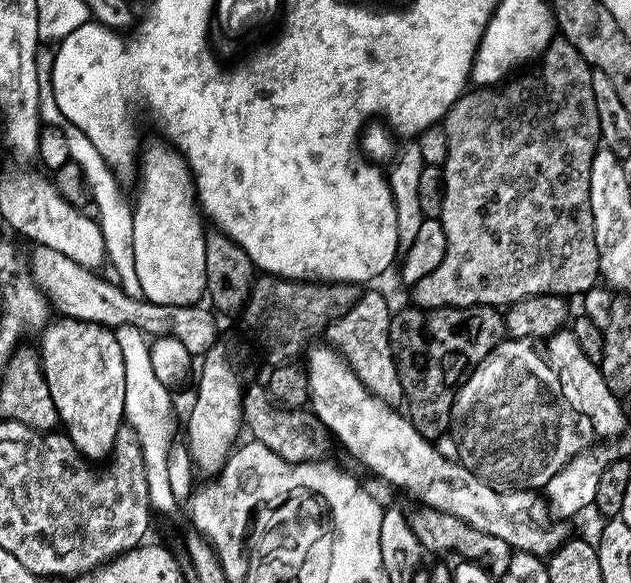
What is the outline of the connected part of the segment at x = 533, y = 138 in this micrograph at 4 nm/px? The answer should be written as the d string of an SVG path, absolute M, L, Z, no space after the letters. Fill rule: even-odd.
M556 36L553 37L550 45L545 48L544 53L540 55L535 65L527 72L521 73L519 76L513 77L511 80L505 81L503 84L497 84L491 88L473 89L473 94L471 94L471 92L465 92L461 94L460 99L450 107L442 123L448 151L446 152L446 158L442 165L442 197L438 203L438 219L442 224L442 228L445 229L448 243L446 244L446 254L445 259L442 260L442 264L439 264L434 272L430 272L428 276L423 276L423 278L418 280L416 285L411 287L410 292L412 292L412 298L416 301L413 303L415 303L419 309L433 310L434 308L442 308L443 306L494 306L497 308L507 308L511 306L513 302L517 302L523 298L529 298L530 296L538 296L539 294L559 294L561 296L573 296L572 294L577 294L577 296L583 296L592 286L597 285L598 279L600 278L600 261L598 260L598 248L596 247L596 237L594 236L594 216L590 208L590 168L592 167L592 157L596 155L601 141L600 125L598 124L598 104L594 104L592 72L593 69L588 65L588 61L586 61L578 50L568 42L568 39L563 36Z

